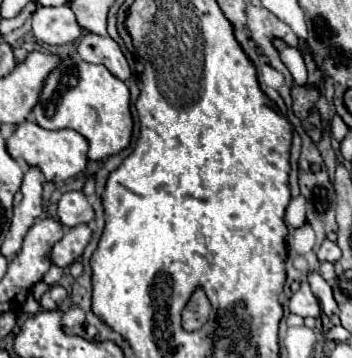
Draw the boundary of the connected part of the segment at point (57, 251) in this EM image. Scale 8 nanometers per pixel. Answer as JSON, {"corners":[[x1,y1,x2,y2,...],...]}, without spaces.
{"corners":[[86,224,74,226,66,232,66,236,54,244,52,252,50,252,50,260,54,266,58,268,66,268,70,266,74,260,78,260,86,248,86,244,90,242,90,228]]}

